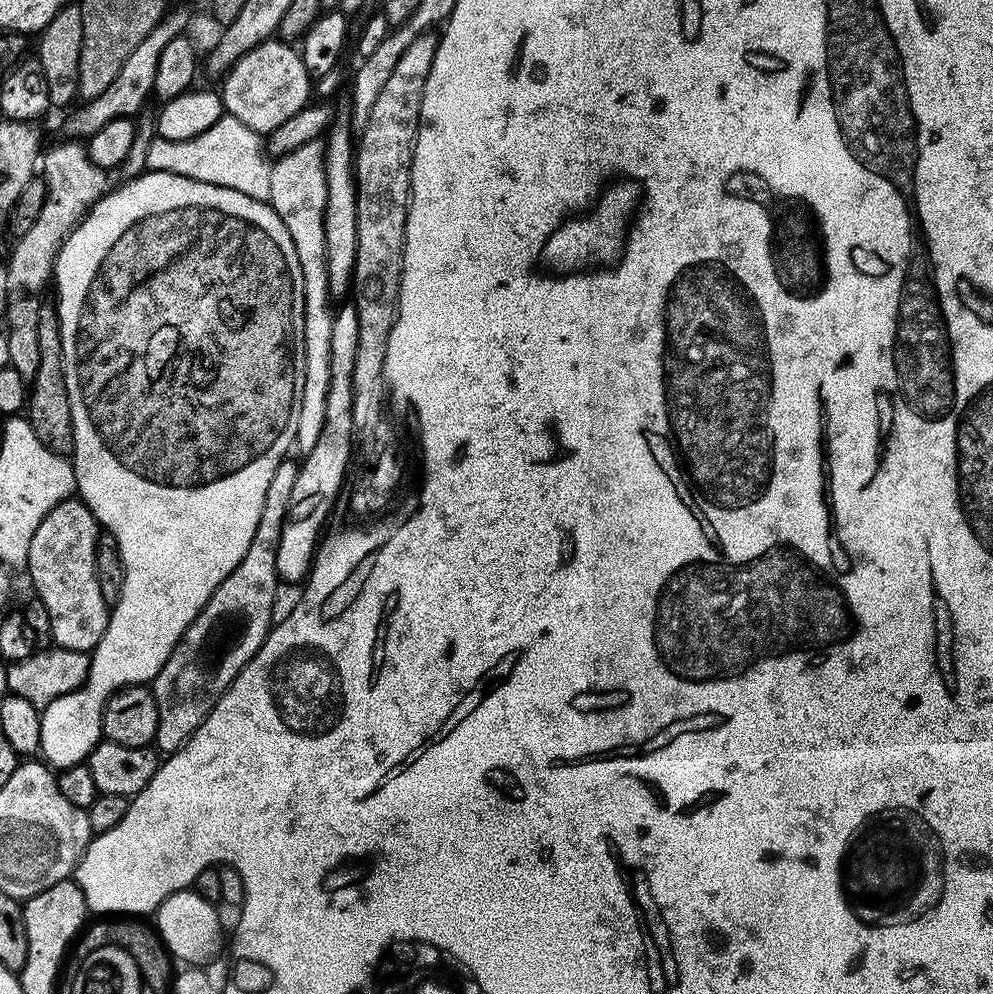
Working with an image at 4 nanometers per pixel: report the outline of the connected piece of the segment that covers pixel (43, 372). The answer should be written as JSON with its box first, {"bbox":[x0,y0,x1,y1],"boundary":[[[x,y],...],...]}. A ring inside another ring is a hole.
{"bbox":[26,310,74,457],"boundary":[[[52,310],[41,311],[38,318],[38,374],[30,377],[26,418],[31,422],[34,434],[38,434],[38,442],[42,442],[46,450],[59,456],[71,457],[74,426],[70,414],[70,398],[66,390],[60,319]]]}

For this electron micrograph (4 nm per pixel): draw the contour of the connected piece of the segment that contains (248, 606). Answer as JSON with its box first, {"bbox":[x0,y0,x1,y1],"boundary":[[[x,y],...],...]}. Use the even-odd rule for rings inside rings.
{"bbox":[150,458,299,753],"boundary":[[[285,458],[278,470],[274,470],[274,478],[270,478],[270,487],[266,489],[262,518],[258,518],[258,530],[254,530],[254,538],[250,538],[250,550],[246,550],[242,562],[226,574],[218,590],[210,594],[206,606],[202,606],[194,622],[190,622],[162,670],[158,670],[150,682],[158,710],[154,744],[161,753],[176,752],[196,733],[236,675],[251,662],[254,654],[258,654],[274,627],[272,611],[276,608],[276,591],[282,584],[278,574],[278,538],[282,538],[282,522],[290,506],[290,493],[294,491],[299,469],[297,461]]]}

